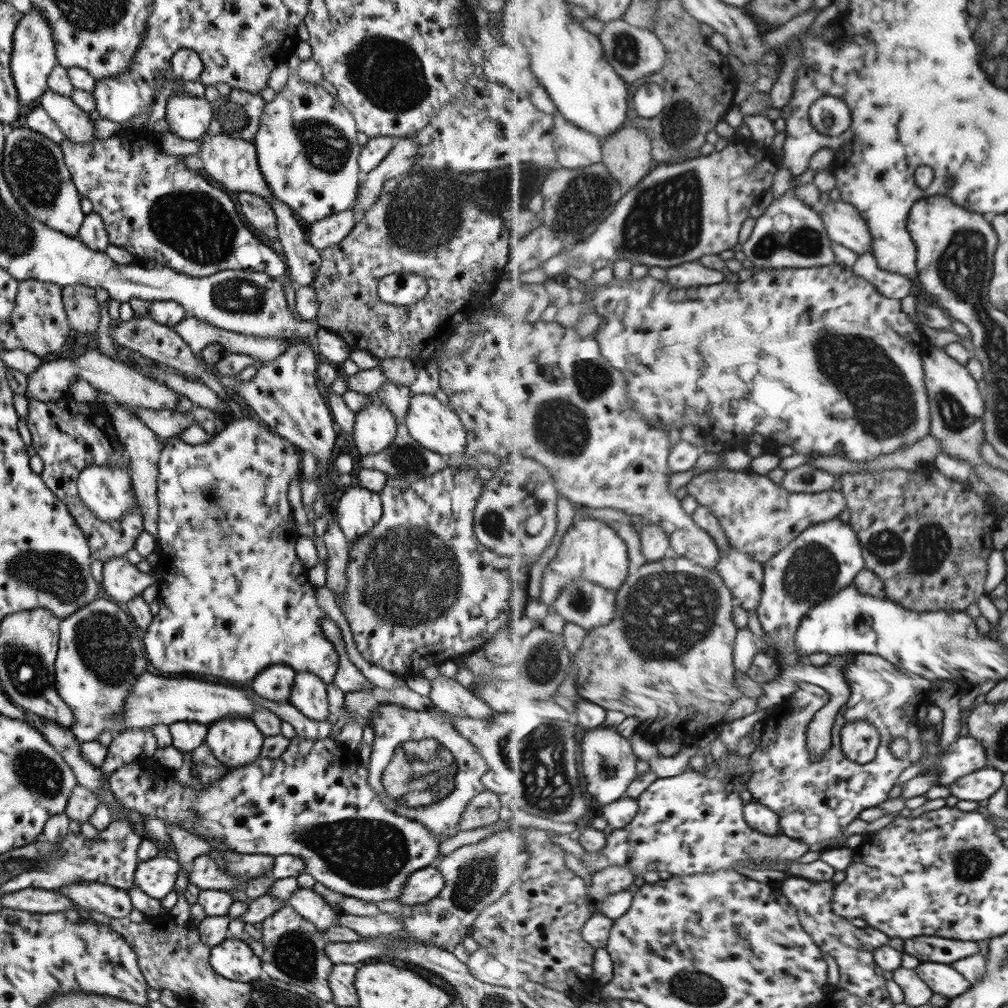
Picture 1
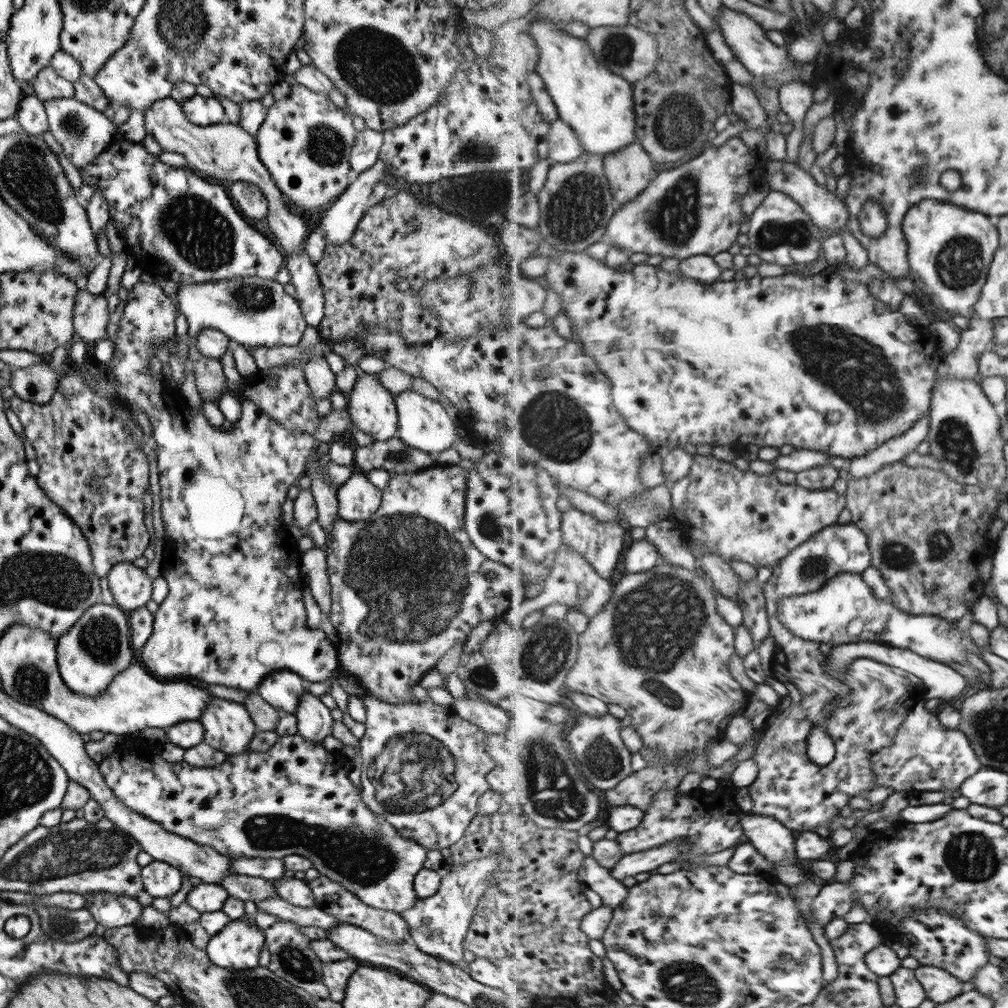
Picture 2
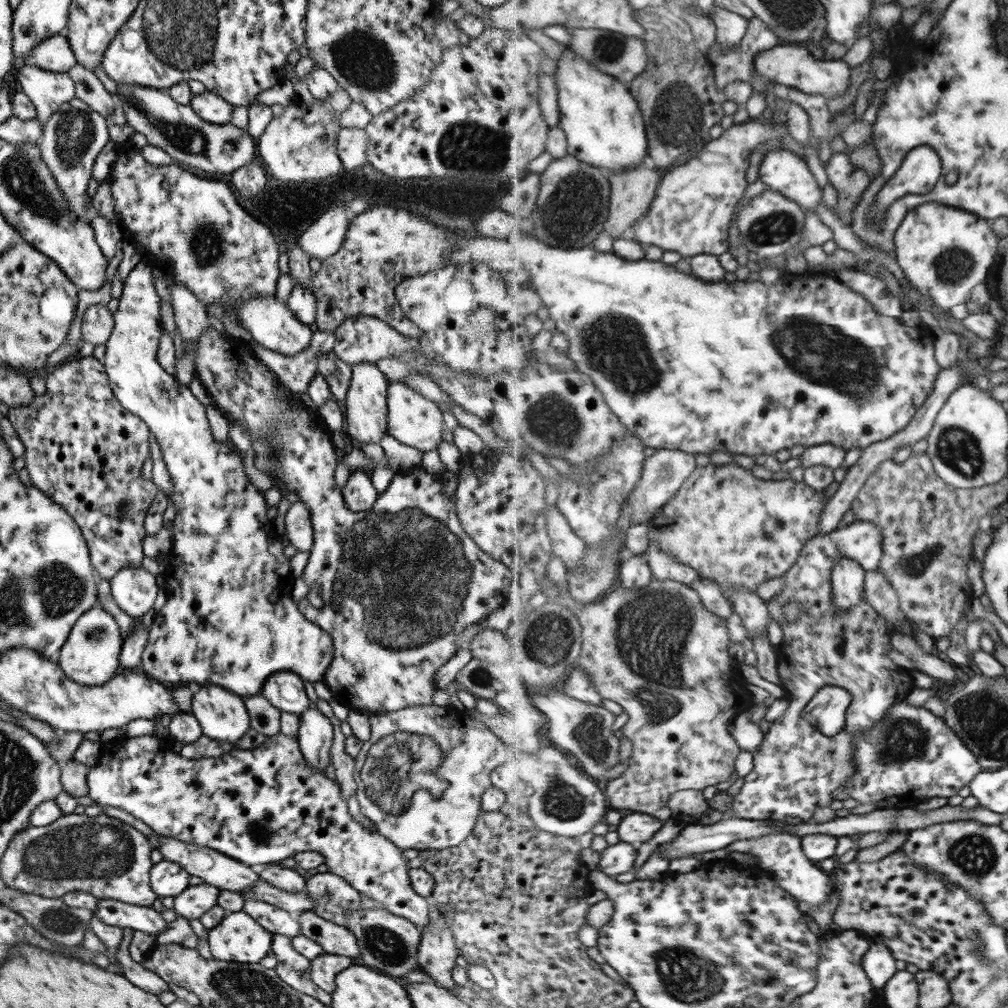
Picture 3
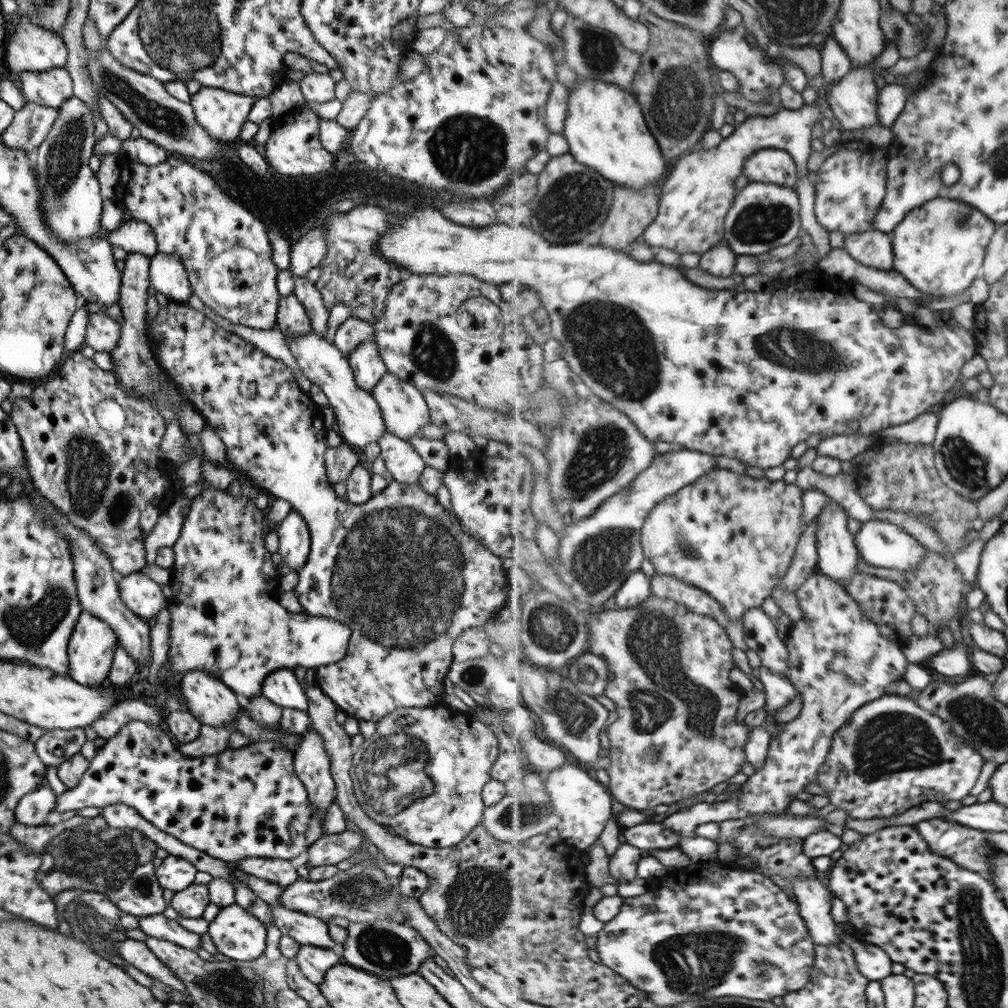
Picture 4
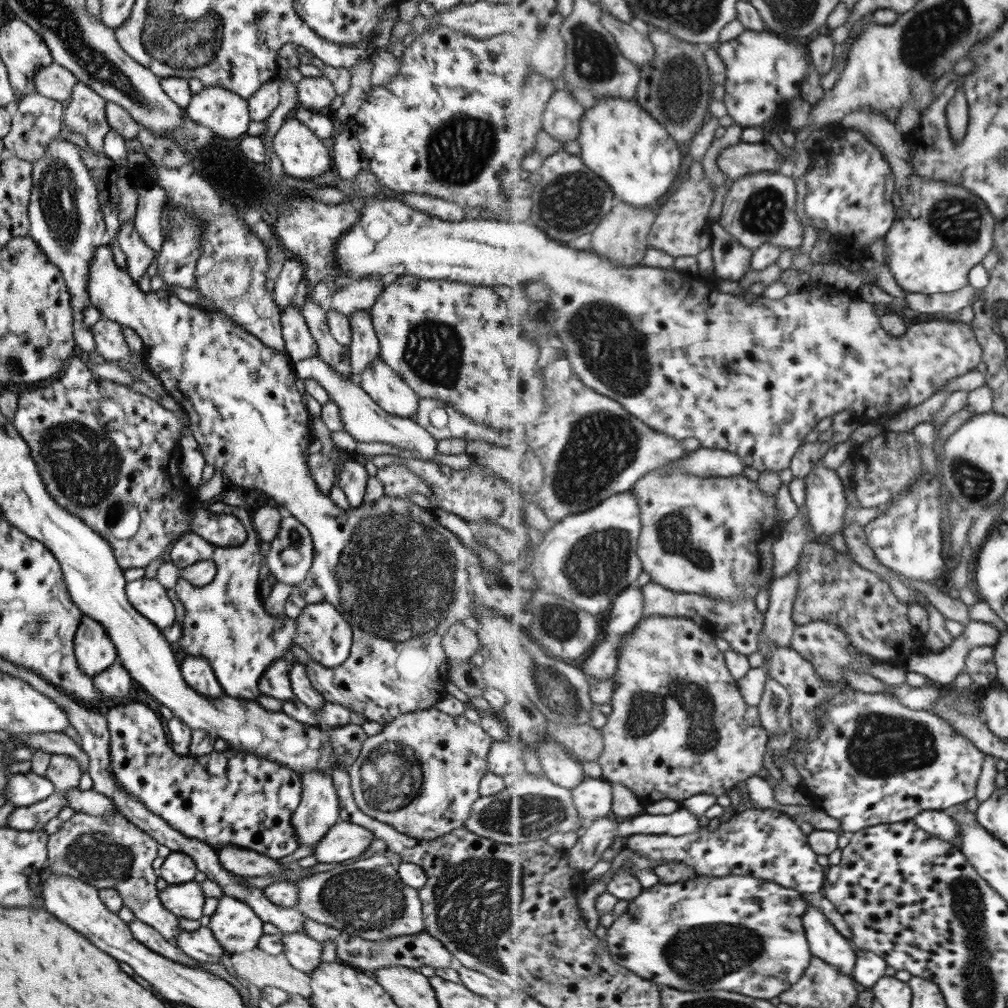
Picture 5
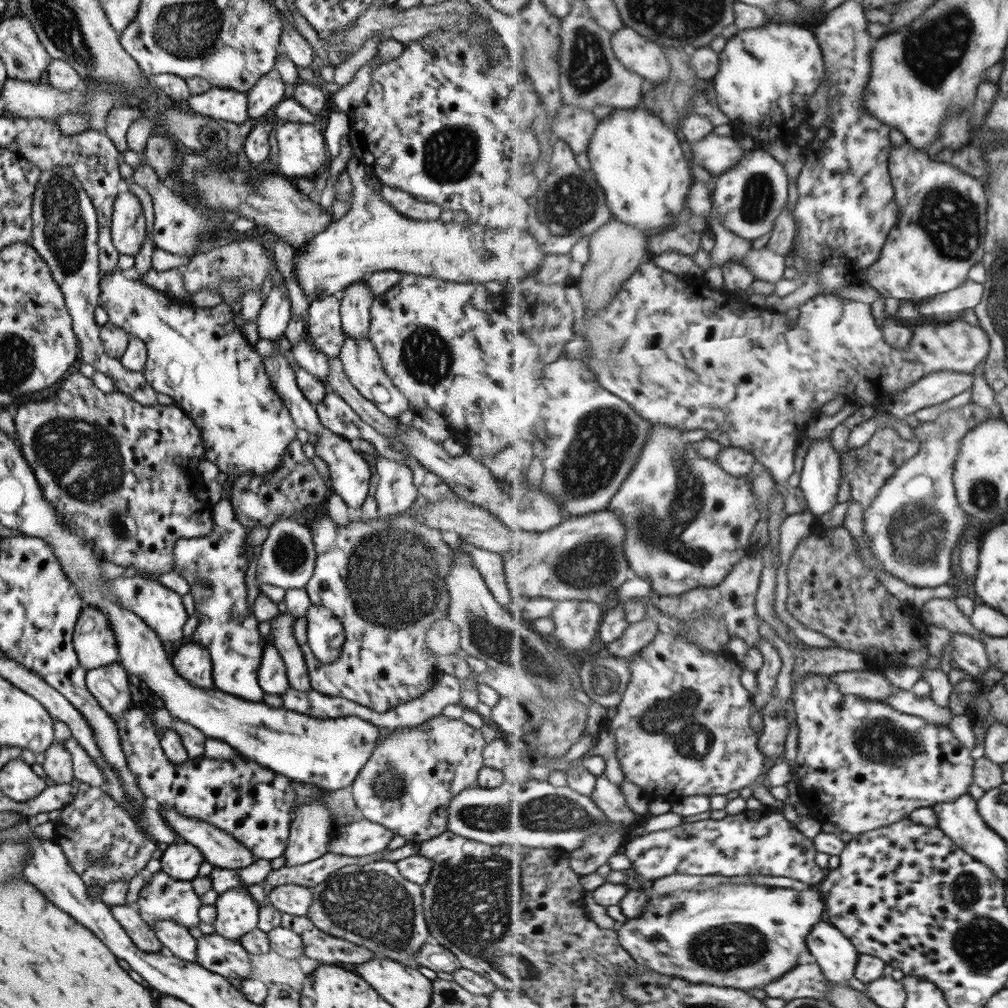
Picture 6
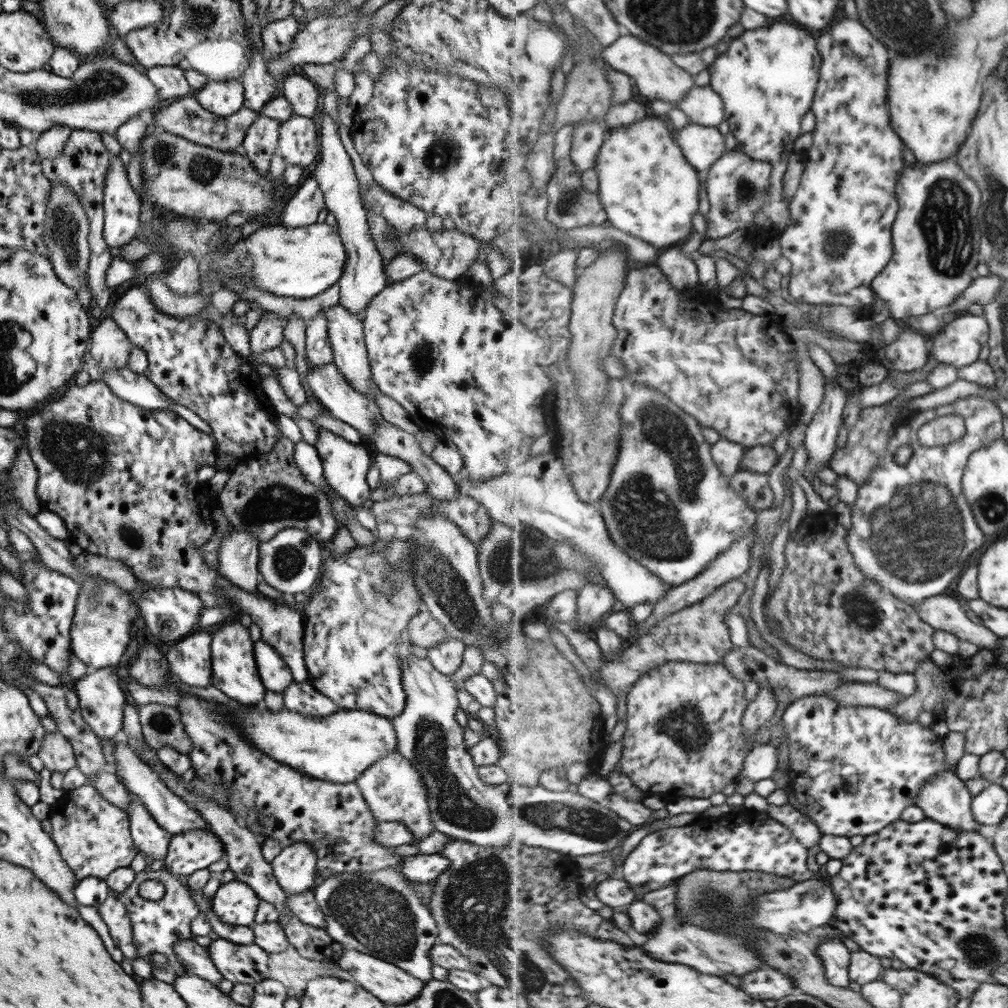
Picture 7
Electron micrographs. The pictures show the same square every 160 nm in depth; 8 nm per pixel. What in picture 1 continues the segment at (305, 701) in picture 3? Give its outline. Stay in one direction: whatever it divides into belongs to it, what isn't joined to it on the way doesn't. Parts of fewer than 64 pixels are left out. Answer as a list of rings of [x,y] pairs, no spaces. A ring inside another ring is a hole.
[[[275,664],[258,672],[251,681],[251,690],[271,701],[288,701],[296,672],[286,664]]]

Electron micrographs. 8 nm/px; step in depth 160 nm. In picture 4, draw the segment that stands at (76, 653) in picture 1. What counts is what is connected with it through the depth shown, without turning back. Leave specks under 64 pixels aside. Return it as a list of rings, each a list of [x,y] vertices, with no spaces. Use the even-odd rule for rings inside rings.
[[[82,610],[75,621],[66,648],[69,678],[83,686],[94,687],[100,685],[109,672],[112,656],[117,647],[116,640],[117,637],[108,624]]]

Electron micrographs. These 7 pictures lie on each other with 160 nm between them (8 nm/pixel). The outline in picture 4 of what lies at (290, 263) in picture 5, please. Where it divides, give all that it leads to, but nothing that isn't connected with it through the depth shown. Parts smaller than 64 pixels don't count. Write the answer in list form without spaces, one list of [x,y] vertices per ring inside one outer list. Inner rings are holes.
[[[322,225],[301,234],[295,243],[290,244],[290,261],[287,269],[291,273],[291,278],[304,276],[310,268],[317,266],[325,256],[325,250],[327,246],[325,246]]]

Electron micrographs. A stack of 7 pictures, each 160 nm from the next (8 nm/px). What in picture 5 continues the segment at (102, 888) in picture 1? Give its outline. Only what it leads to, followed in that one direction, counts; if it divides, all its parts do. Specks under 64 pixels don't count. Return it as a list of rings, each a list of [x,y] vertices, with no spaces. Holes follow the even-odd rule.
[[[199,927],[193,932],[185,932],[179,930],[179,934],[175,935],[175,943],[183,954],[187,954],[189,958],[197,962],[220,963],[221,954],[224,953],[223,948],[219,946],[217,940],[209,931],[209,927]]]

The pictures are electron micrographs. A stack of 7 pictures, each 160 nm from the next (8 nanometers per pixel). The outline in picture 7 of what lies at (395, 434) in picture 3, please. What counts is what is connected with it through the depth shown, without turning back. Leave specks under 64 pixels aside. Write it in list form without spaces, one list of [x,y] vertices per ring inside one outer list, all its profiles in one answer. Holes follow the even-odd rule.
[[[339,303],[331,307],[322,307],[320,312],[322,312],[326,318],[326,331],[328,343],[332,350],[332,363],[357,392],[363,393],[374,400],[374,394],[379,390],[372,381],[369,372],[361,321]]]

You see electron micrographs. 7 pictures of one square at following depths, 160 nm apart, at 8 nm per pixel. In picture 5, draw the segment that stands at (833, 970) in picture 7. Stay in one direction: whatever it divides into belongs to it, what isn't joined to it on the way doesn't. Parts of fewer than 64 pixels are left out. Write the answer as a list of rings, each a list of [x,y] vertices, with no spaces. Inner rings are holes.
[[[808,904],[804,917],[811,953],[837,967],[843,975],[851,977],[857,964],[854,945],[847,940],[821,910]]]

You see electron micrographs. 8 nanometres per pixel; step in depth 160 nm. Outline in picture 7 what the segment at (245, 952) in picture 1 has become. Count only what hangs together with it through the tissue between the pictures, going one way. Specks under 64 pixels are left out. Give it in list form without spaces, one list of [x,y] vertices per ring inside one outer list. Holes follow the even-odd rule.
[[[233,879],[217,884],[211,897],[212,911],[221,922],[246,927],[254,922],[260,898],[247,883]]]

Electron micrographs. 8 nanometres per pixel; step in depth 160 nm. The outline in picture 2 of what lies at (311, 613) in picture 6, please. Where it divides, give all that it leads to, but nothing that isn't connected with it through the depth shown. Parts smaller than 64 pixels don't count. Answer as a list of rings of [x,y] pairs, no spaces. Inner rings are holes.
[[[139,279],[133,285],[131,291],[127,291],[125,305],[117,322],[118,330],[115,332],[114,338],[109,338],[113,343],[113,356],[104,365],[110,380],[116,384],[116,394],[120,397],[121,403],[128,410],[131,407],[139,408],[139,410],[146,413],[149,422],[151,422],[152,436],[156,442],[160,496],[159,513],[163,522],[163,530],[166,534],[169,534],[166,538],[171,540],[171,546],[187,546],[187,548],[171,548],[167,552],[175,560],[179,560],[177,564],[185,564],[185,572],[189,576],[195,576],[195,578],[164,578],[169,592],[163,602],[159,604],[155,613],[152,614],[152,631],[141,650],[137,653],[138,663],[153,676],[165,676],[165,680],[175,680],[175,676],[177,676],[177,680],[197,678],[197,680],[203,680],[207,684],[221,684],[221,686],[227,686],[227,688],[237,688],[237,690],[246,692],[254,692],[265,676],[279,670],[291,671],[306,682],[326,682],[329,678],[336,678],[338,676],[336,647],[325,637],[321,629],[307,626],[306,610],[303,607],[301,595],[303,588],[306,586],[299,570],[302,553],[297,550],[296,540],[289,536],[288,528],[282,522],[280,510],[286,499],[287,489],[291,485],[296,485],[297,480],[304,474],[305,459],[309,455],[309,450],[316,445],[316,442],[306,432],[292,431],[284,427],[280,422],[271,420],[270,416],[264,410],[261,410],[259,405],[256,405],[249,399],[241,399],[241,413],[236,420],[236,426],[232,425],[229,428],[220,430],[215,429],[215,427],[211,427],[205,421],[201,409],[191,409],[185,404],[185,401],[178,400],[176,391],[168,388],[161,377],[157,379],[151,377],[149,360],[154,356],[153,350],[156,349],[156,340],[174,336],[173,320],[177,316],[176,309],[177,305],[173,305],[171,300],[163,295],[159,285],[155,282]]]

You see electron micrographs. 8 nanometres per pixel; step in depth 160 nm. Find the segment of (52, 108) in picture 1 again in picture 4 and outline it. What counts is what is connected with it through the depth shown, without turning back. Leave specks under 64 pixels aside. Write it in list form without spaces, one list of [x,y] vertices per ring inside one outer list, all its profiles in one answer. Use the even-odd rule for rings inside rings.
[[[74,96],[65,99],[57,109],[57,119],[48,130],[47,136],[37,146],[34,175],[39,184],[39,208],[44,218],[44,224],[52,236],[59,242],[73,243],[88,236],[98,236],[100,232],[100,214],[103,198],[95,176],[88,166],[89,156],[94,152],[93,115],[89,107]]]

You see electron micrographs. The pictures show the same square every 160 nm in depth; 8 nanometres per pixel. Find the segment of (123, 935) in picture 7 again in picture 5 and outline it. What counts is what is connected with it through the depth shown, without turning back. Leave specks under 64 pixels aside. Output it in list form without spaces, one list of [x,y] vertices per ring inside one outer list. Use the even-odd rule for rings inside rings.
[[[135,917],[129,923],[126,924],[133,935],[133,938],[140,944],[143,944],[151,952],[159,954],[171,960],[171,962],[179,962],[183,966],[191,966],[195,968],[197,962],[189,958],[187,954],[183,954],[179,948],[163,939],[163,936],[159,935],[151,926],[147,926],[144,922],[141,922]]]

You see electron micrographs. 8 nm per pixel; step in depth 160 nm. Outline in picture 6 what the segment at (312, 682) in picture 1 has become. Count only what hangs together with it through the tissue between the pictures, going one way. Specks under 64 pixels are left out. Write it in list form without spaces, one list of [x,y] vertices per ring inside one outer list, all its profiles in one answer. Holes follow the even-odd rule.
[[[320,796],[293,808],[294,816],[288,828],[288,839],[283,849],[284,866],[311,862],[328,850],[331,814]]]

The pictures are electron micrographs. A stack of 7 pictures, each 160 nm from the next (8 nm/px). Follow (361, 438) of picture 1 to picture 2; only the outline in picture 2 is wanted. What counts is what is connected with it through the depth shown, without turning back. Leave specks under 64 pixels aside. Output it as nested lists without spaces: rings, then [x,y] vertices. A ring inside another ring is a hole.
[[[358,372],[352,389],[347,392],[346,411],[352,425],[361,432],[368,434],[373,442],[383,442],[396,434],[396,408],[393,395],[378,383],[379,379],[372,374]]]

